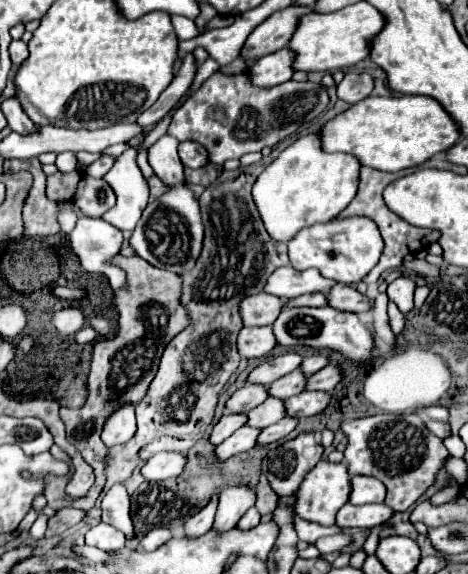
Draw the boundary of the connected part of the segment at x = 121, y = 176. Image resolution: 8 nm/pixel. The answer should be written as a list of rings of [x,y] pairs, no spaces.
[[[134,148],[124,150],[116,158],[114,166],[104,176],[104,180],[110,182],[118,202],[102,216],[102,220],[110,222],[120,230],[132,232],[148,204],[148,194],[150,194],[148,182],[136,164],[136,150]]]

